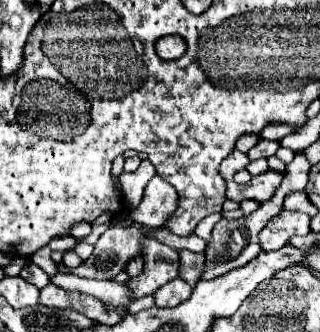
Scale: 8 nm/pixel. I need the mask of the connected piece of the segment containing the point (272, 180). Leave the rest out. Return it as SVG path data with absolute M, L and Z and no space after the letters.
M268 169L266 173L252 177L252 181L248 185L238 185L236 181L228 181L226 197L232 201L238 201L238 203L244 199L254 199L254 201L264 203L274 195L274 191L280 187L280 183L282 183L282 173Z

